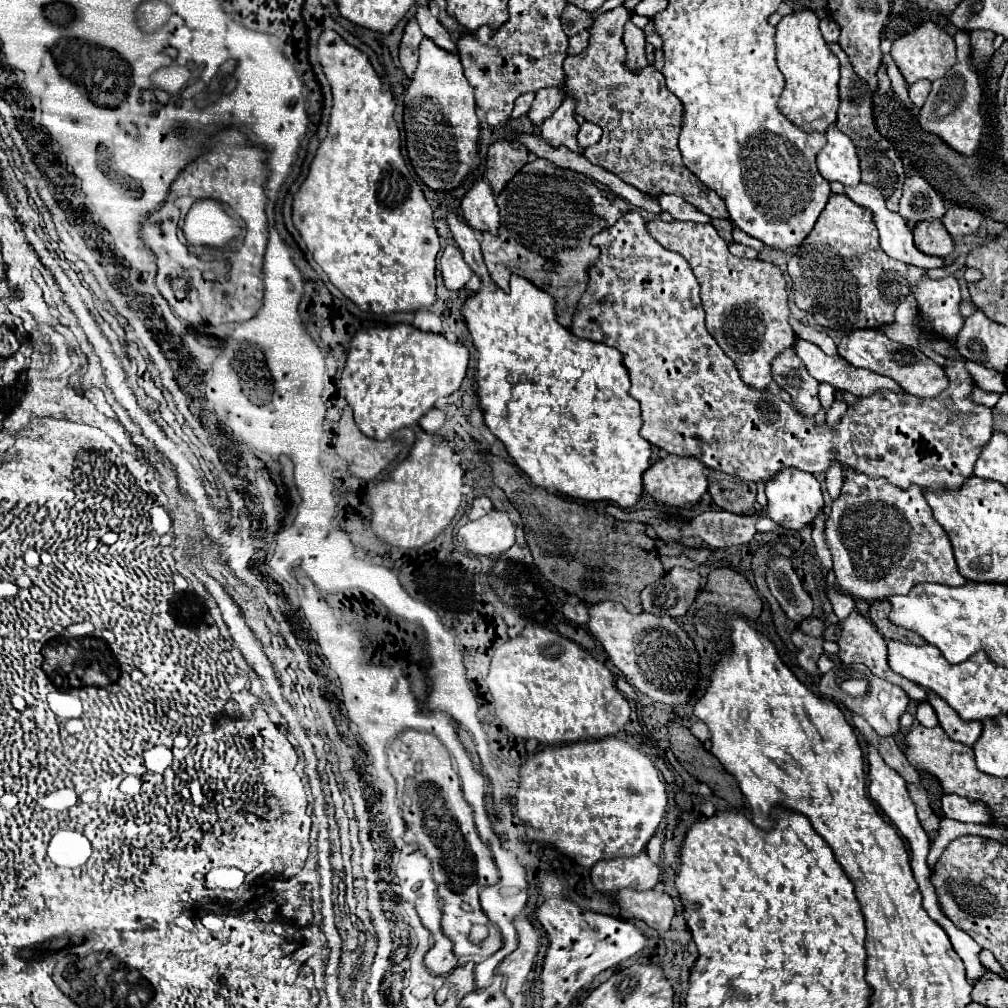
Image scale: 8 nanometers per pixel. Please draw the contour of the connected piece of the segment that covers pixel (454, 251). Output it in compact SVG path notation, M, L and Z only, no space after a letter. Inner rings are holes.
M446 246L442 260L440 260L440 270L444 276L444 284L450 290L460 290L472 276L470 266L464 262L464 256L458 246Z

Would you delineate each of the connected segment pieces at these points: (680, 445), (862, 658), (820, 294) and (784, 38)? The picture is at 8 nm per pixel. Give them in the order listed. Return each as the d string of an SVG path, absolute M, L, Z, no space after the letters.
M629 211L618 224L592 238L592 244L602 250L602 256L590 270L590 286L580 300L570 330L580 338L602 342L622 352L632 380L630 396L634 396L642 408L640 434L650 444L670 454L696 456L704 466L748 482L766 482L788 466L810 474L826 472L832 458L840 460L844 468L850 464L868 476L884 476L900 488L918 484L932 490L956 490L972 476L974 462L992 434L992 410L968 400L972 382L962 360L946 362L950 386L936 398L878 390L872 396L858 398L836 428L804 420L800 412L778 396L776 386L770 386L766 392L756 392L740 380L734 362L718 348L716 340L706 330L700 288L688 262L680 254L662 248L648 234L644 224L640 213Z
M852 612L844 622L842 622L842 634L838 638L838 646L840 646L840 660L844 664L852 664L852 662L862 662L866 664L878 678L882 680L888 680L896 686L900 686L908 698L916 700L916 702L924 702L928 696L924 692L924 688L920 688L918 684L914 684L912 680L906 680L904 676L898 676L896 672L890 672L890 666L888 666L888 652L886 652L886 640L884 636L880 636L880 632L876 630L876 626L872 622L868 622L864 616L860 616L858 612Z
M844 194L830 196L814 230L804 240L804 244L798 248L798 252L792 254L792 258L788 262L788 274L794 282L796 306L810 312L812 318L820 326L832 328L832 330L838 330L844 334L850 334L858 328L878 328L880 324L894 322L894 310L908 294L906 272L908 272L908 266L902 266L902 262L886 256L886 252L882 252L880 236L878 236L878 228L876 228L874 220L872 220L872 212L854 204Z
M806 8L784 16L776 26L776 60L786 78L778 108L806 132L826 132L838 112L838 58L830 52L818 24L820 18Z

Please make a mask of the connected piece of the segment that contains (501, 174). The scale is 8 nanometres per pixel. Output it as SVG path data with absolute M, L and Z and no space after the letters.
M498 140L488 148L486 180L494 194L500 194L506 182L528 162L528 148L516 140Z

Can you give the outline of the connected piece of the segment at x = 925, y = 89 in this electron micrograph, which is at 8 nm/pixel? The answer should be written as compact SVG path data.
M920 80L920 82L914 82L912 86L908 86L910 100L914 102L916 108L922 108L922 104L926 102L926 96L930 94L930 86L932 86L930 80Z

